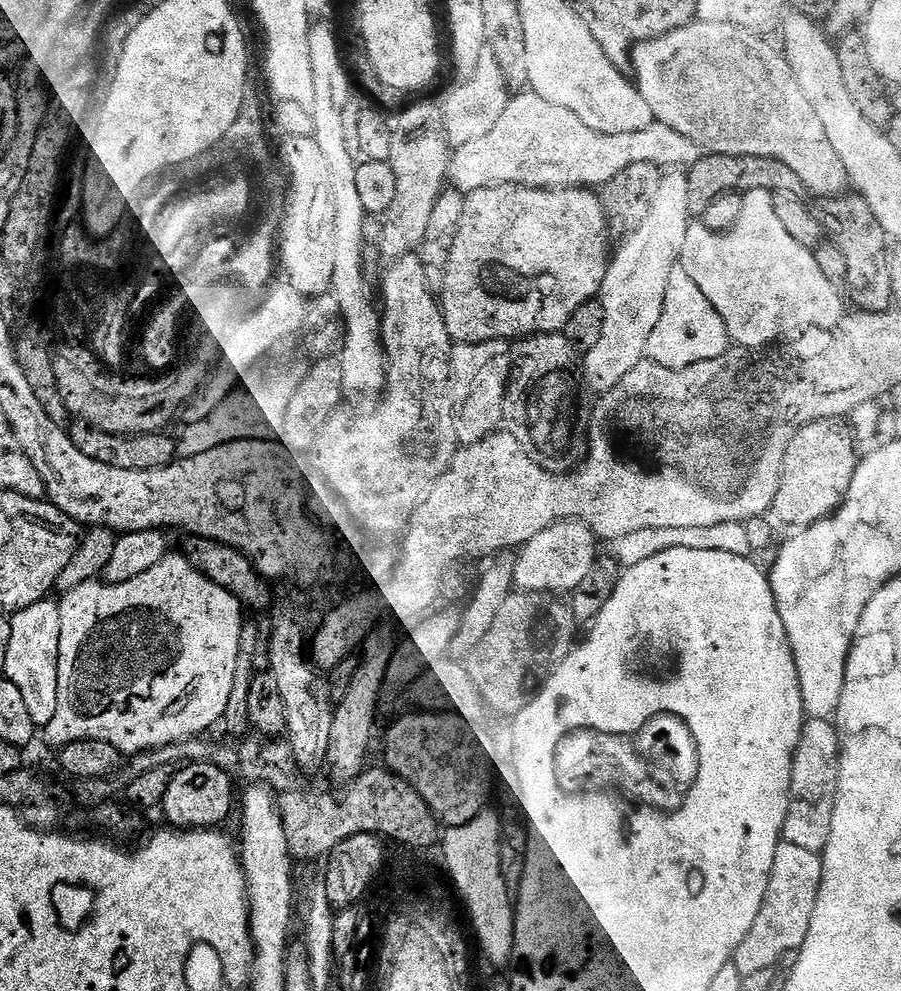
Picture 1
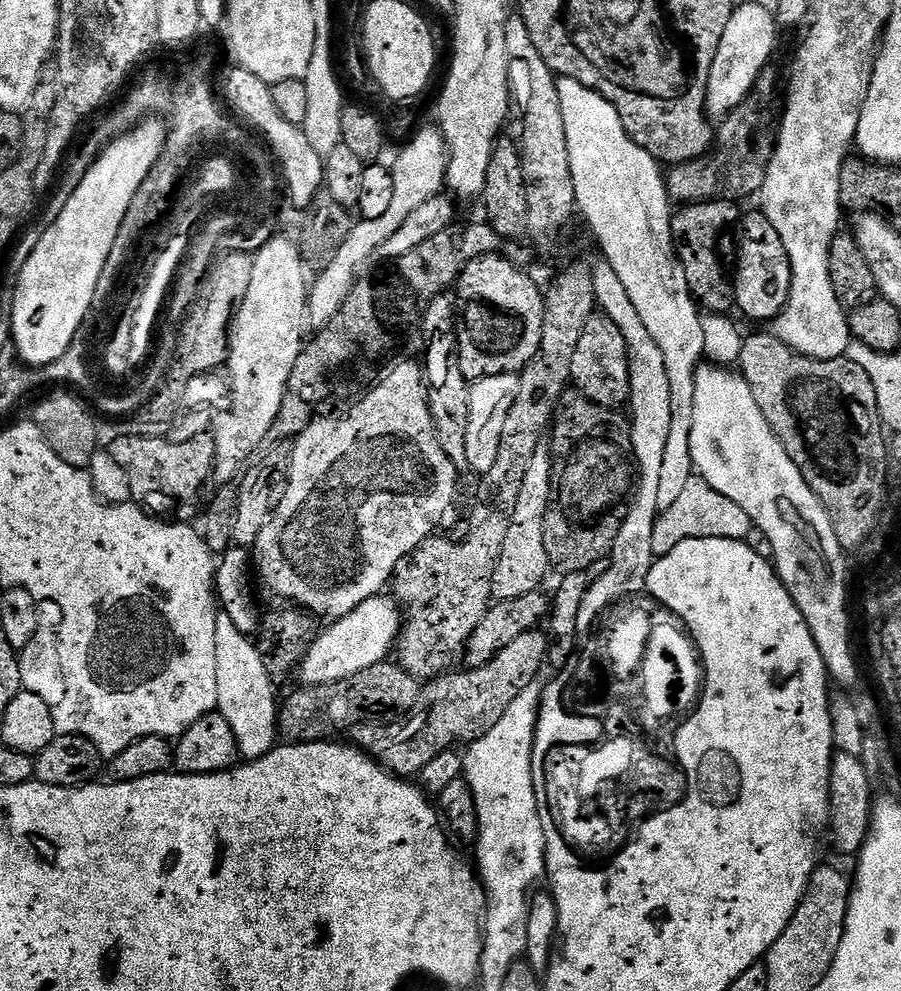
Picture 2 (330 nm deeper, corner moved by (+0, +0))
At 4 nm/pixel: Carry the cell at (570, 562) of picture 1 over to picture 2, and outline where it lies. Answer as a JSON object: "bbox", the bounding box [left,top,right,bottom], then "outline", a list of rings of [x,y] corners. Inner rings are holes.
{"bbox":[298,594,402,687],"outline":[[[381,594],[362,602],[358,610],[329,623],[325,627],[328,629],[317,635],[298,669],[300,682],[307,687],[342,682],[370,666],[385,663],[393,651],[401,627],[402,608],[391,595]]]}

